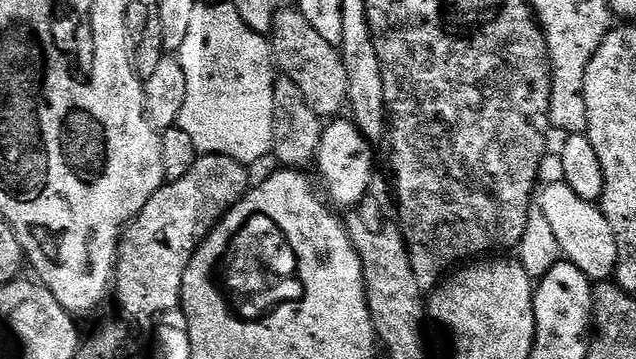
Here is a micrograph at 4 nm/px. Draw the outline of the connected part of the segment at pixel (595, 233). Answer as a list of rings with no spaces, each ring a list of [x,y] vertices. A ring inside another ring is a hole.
[[[546,184],[539,193],[539,212],[551,223],[564,260],[579,267],[579,271],[583,271],[583,275],[587,275],[594,283],[612,278],[617,266],[615,235],[611,231],[611,223],[607,223],[607,219],[594,202],[579,199],[579,195],[575,195],[575,191],[571,191],[567,184]]]

